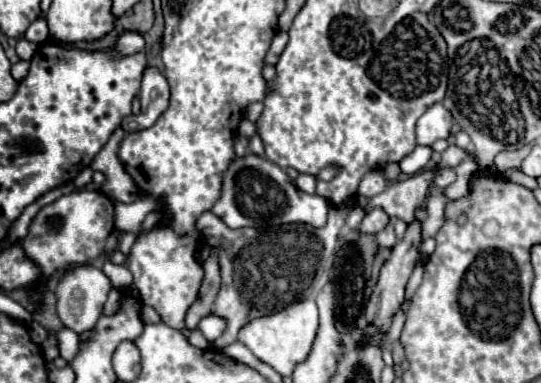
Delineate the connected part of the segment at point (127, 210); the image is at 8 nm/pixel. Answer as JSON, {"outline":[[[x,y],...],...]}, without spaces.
{"outline":[[[144,196],[132,204],[122,204],[118,202],[116,204],[116,228],[118,230],[124,230],[124,232],[138,232],[140,230],[140,224],[144,220],[144,216],[148,212],[154,212],[154,210],[160,210],[160,198],[150,198],[150,196]]]}

